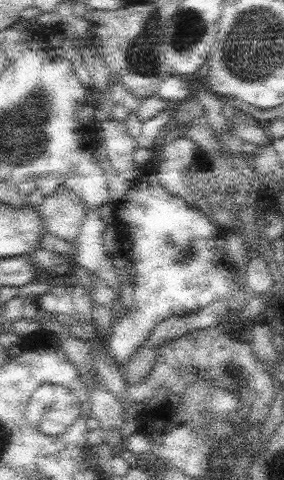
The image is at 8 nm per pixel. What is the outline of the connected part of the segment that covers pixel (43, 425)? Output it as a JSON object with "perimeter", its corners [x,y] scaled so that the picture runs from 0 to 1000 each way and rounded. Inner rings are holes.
{"perimeter":[[[148,800],[92,846],[92,879],[169,908],[225,904],[282,867],[282,833],[261,813],[204,800]]]}

